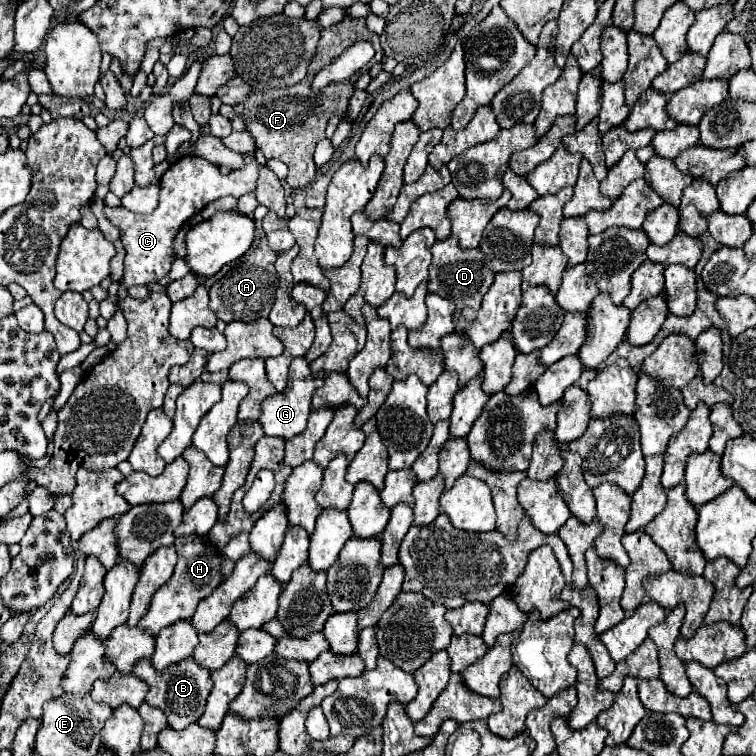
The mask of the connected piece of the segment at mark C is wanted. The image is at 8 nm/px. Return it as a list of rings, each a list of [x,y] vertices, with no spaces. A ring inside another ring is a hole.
[[[254,152],[244,154],[246,164],[238,170],[232,170],[230,174],[222,174],[216,164],[196,158],[196,156],[184,156],[176,160],[166,174],[160,178],[160,202],[158,208],[152,214],[130,214],[126,208],[110,208],[106,206],[104,212],[108,220],[120,230],[120,240],[126,248],[126,260],[124,260],[124,286],[130,288],[134,284],[152,284],[164,278],[170,272],[172,266],[172,242],[180,230],[180,226],[196,212],[206,208],[210,202],[234,196],[240,198],[248,192],[256,190],[256,178],[258,178],[258,160]]]

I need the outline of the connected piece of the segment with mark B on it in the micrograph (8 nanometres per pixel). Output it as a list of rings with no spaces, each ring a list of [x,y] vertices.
[[[142,658],[140,662],[136,662],[132,674],[142,678],[150,686],[150,692],[146,694],[146,702],[154,708],[160,708],[168,716],[168,726],[172,726],[174,730],[188,728],[190,724],[198,722],[198,718],[204,714],[204,706],[206,706],[208,694],[212,690],[210,670],[196,666],[196,662],[192,658],[176,662],[176,664],[168,666],[168,670],[156,670],[152,666],[150,658]]]

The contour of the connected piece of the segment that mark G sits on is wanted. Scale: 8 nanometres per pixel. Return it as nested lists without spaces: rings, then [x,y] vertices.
[[[296,358],[290,364],[290,376],[288,376],[288,386],[284,388],[284,392],[274,394],[272,398],[266,398],[262,402],[262,416],[260,416],[260,424],[264,426],[266,436],[280,436],[284,440],[294,438],[296,434],[304,432],[308,416],[310,416],[310,402],[312,402],[312,394],[318,388],[316,378],[310,372],[310,364],[306,358]]]

